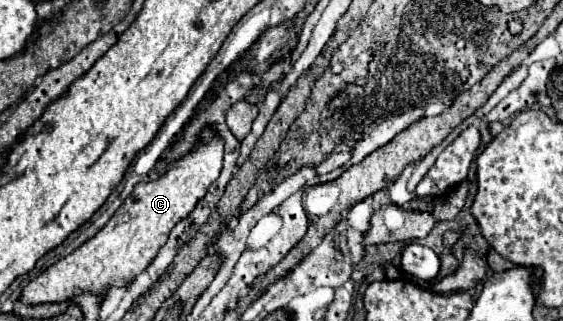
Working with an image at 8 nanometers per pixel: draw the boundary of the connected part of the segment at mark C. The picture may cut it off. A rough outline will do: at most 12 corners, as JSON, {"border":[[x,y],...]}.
{"border":[[205,130],[159,180],[137,184],[91,240],[19,300],[103,298],[133,284],[219,178]]}

